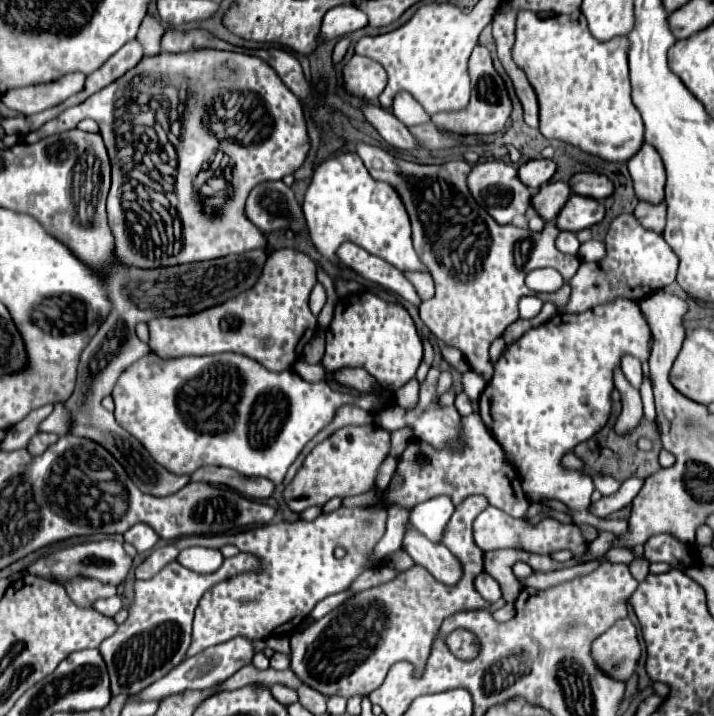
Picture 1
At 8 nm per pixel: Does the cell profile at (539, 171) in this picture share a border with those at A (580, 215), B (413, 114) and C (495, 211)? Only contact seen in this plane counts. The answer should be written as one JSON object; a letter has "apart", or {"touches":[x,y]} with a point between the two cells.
{"A":"apart","B":"apart","C":{"touches":[522,181]}}

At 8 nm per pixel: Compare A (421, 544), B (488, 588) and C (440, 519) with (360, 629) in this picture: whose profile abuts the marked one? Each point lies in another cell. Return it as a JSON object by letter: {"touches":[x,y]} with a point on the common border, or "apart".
{"A":{"touches":[434,576]},"B":{"touches":[477,590]},"C":{"touches":[447,524]}}

